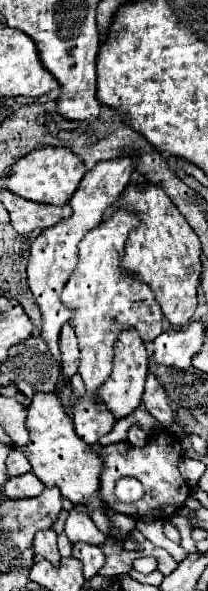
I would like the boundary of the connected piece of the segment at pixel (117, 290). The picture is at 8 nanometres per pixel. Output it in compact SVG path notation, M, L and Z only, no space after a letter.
M121 205L107 221L89 231L89 235L85 235L85 239L79 243L79 263L65 283L65 291L61 293L61 301L75 311L69 323L79 339L79 375L85 381L89 397L95 397L97 389L111 375L113 345L121 331L137 329L142 340L151 343L163 330L163 313L153 297L153 291L119 271L121 257L125 255L125 241L133 227L139 227L137 213Z

